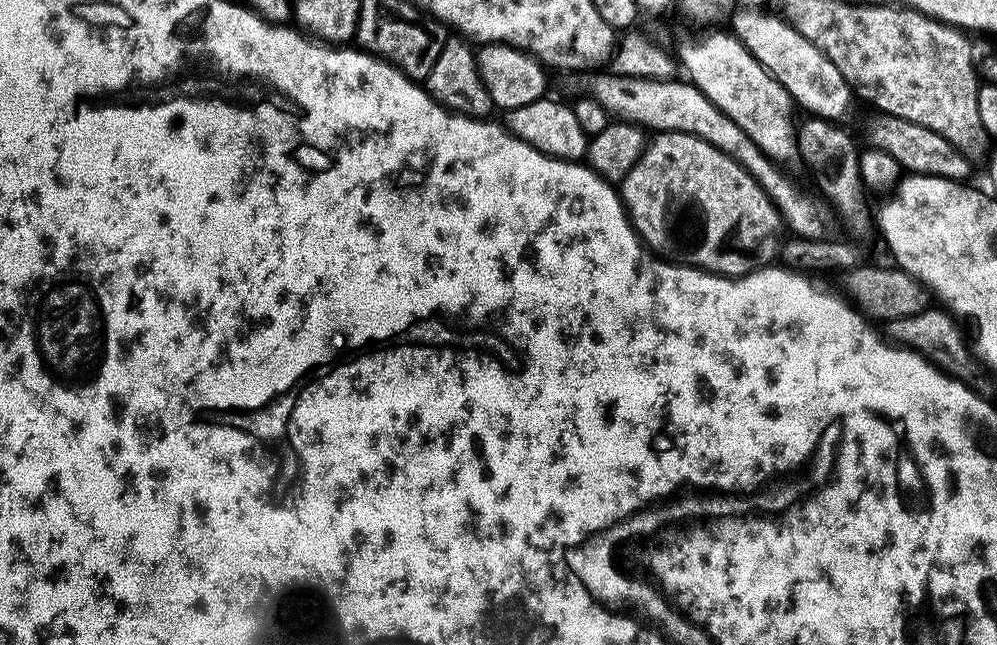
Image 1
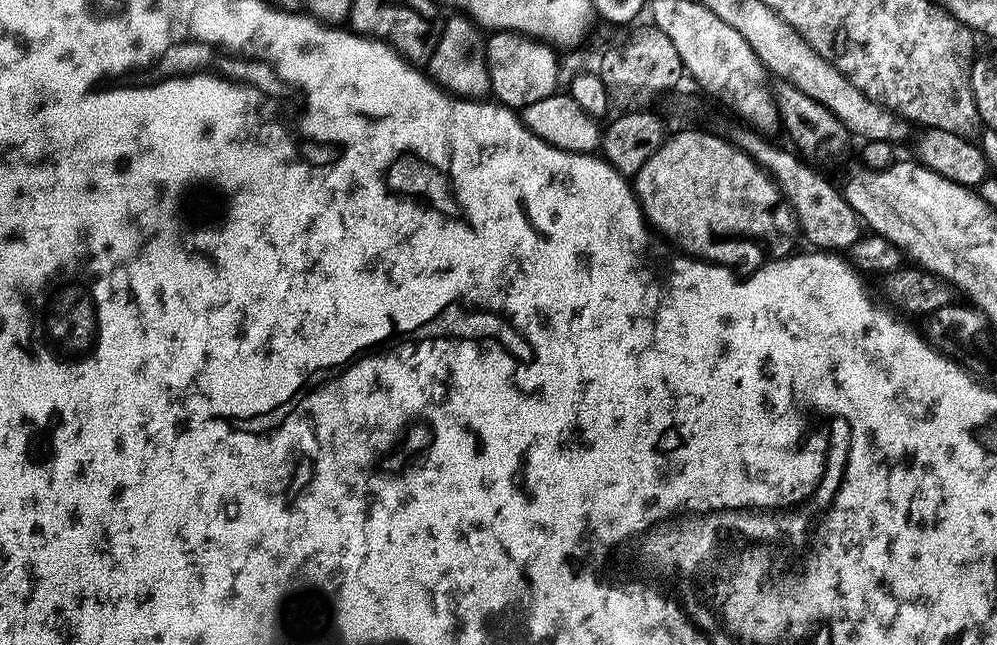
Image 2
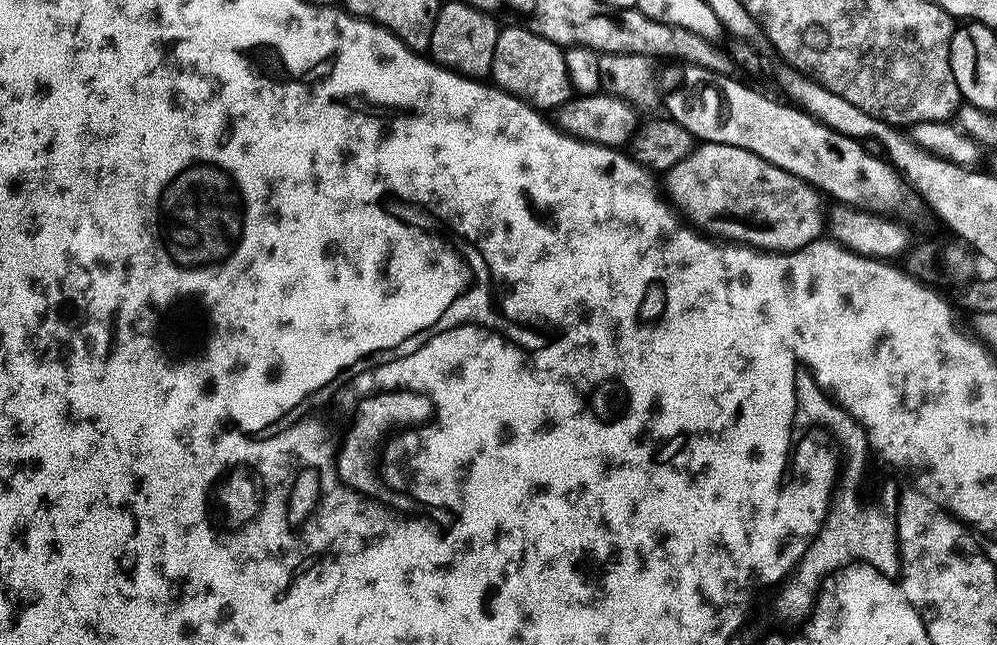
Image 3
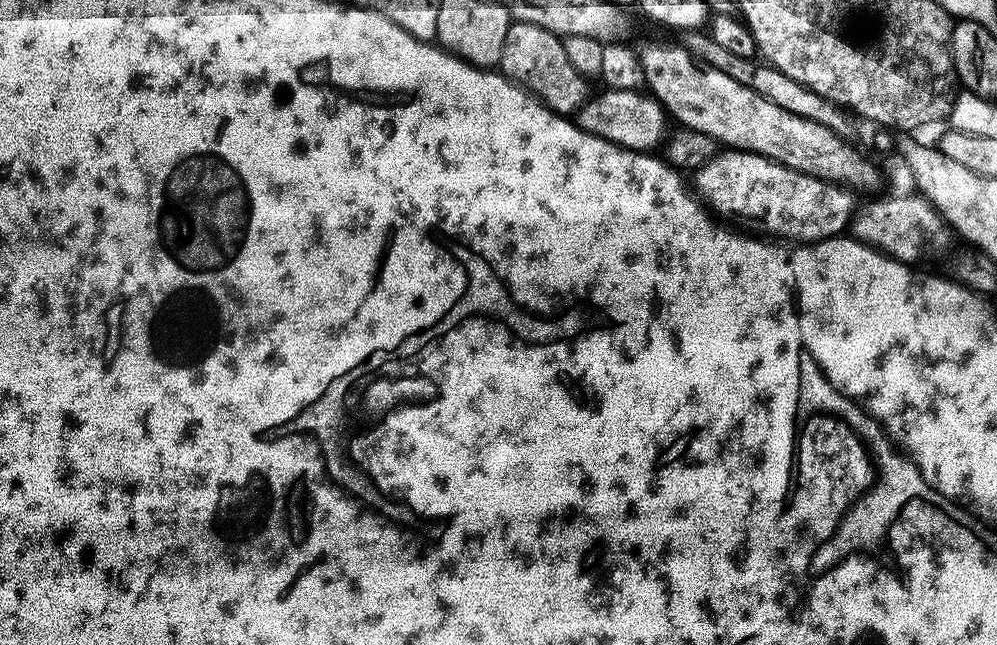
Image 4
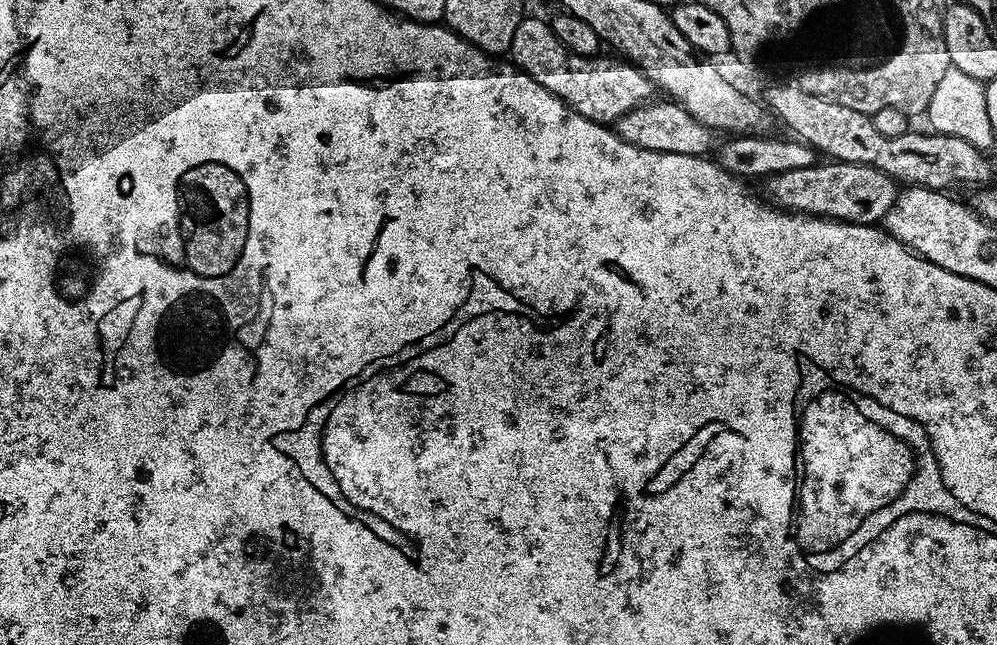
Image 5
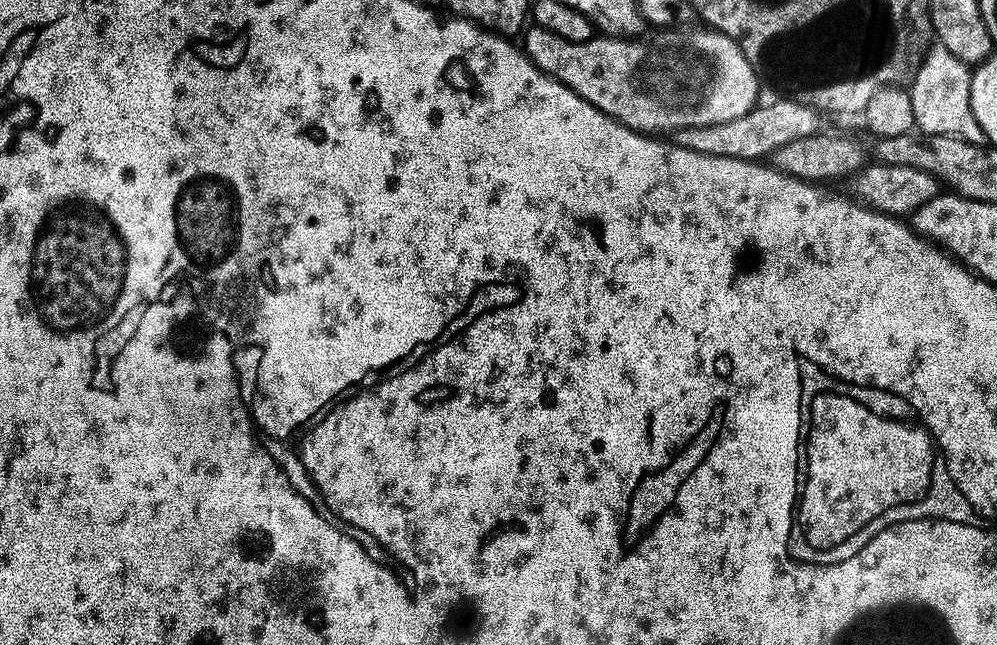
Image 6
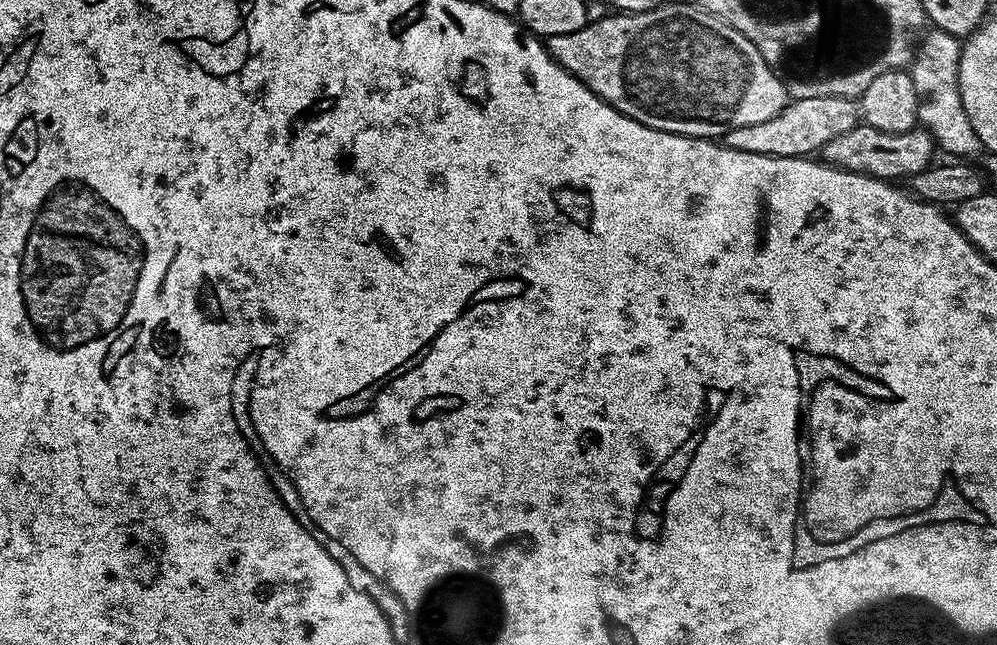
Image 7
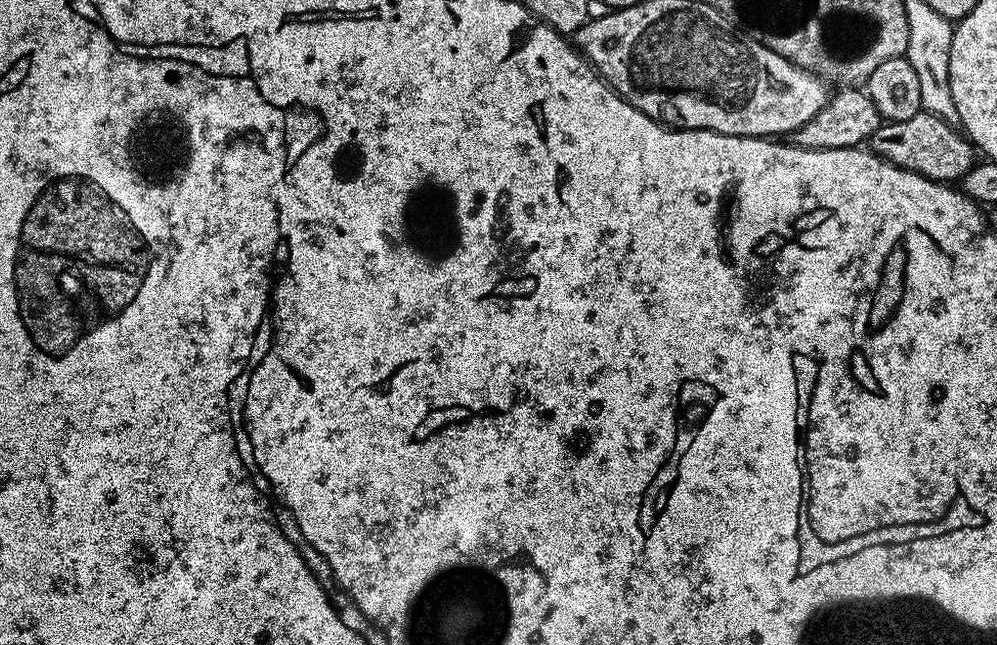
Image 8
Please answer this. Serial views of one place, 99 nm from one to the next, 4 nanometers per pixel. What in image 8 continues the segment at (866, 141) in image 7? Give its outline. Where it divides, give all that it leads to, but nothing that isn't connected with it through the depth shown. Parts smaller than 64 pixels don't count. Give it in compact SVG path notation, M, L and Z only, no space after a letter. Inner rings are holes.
M923 110L914 114L914 118L906 118L906 122L889 120L881 123L872 135L870 148L894 166L917 172L927 180L941 182L961 181L978 160L972 141L956 124L947 124L942 118Z

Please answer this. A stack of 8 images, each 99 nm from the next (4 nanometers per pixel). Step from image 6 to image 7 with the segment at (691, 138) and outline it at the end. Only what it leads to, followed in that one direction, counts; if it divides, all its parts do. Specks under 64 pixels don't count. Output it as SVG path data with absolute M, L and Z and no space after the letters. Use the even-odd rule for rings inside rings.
M815 96L792 100L784 105L784 109L766 122L753 122L750 126L738 126L724 133L722 143L727 148L746 150L746 154L766 154L794 158L795 156L811 157L819 153L820 148L838 138L838 134L846 134L858 123L858 104L856 100L847 100L841 96Z

